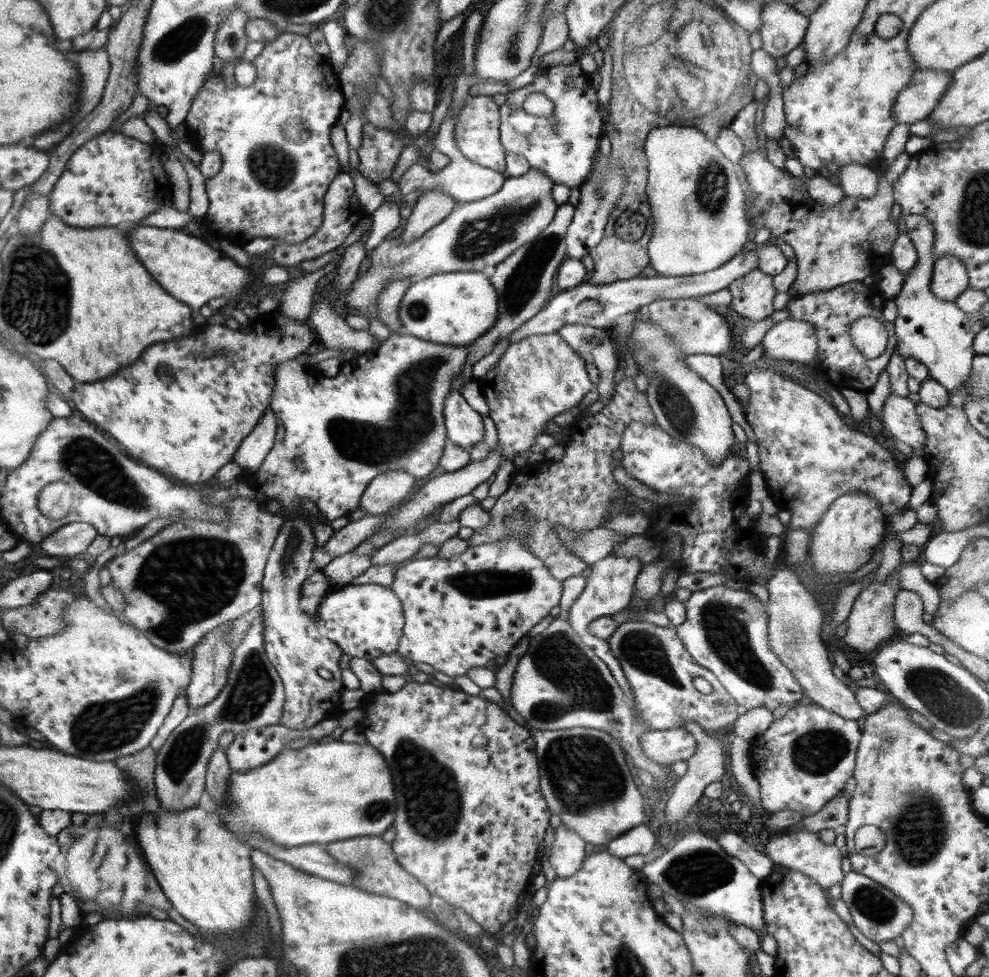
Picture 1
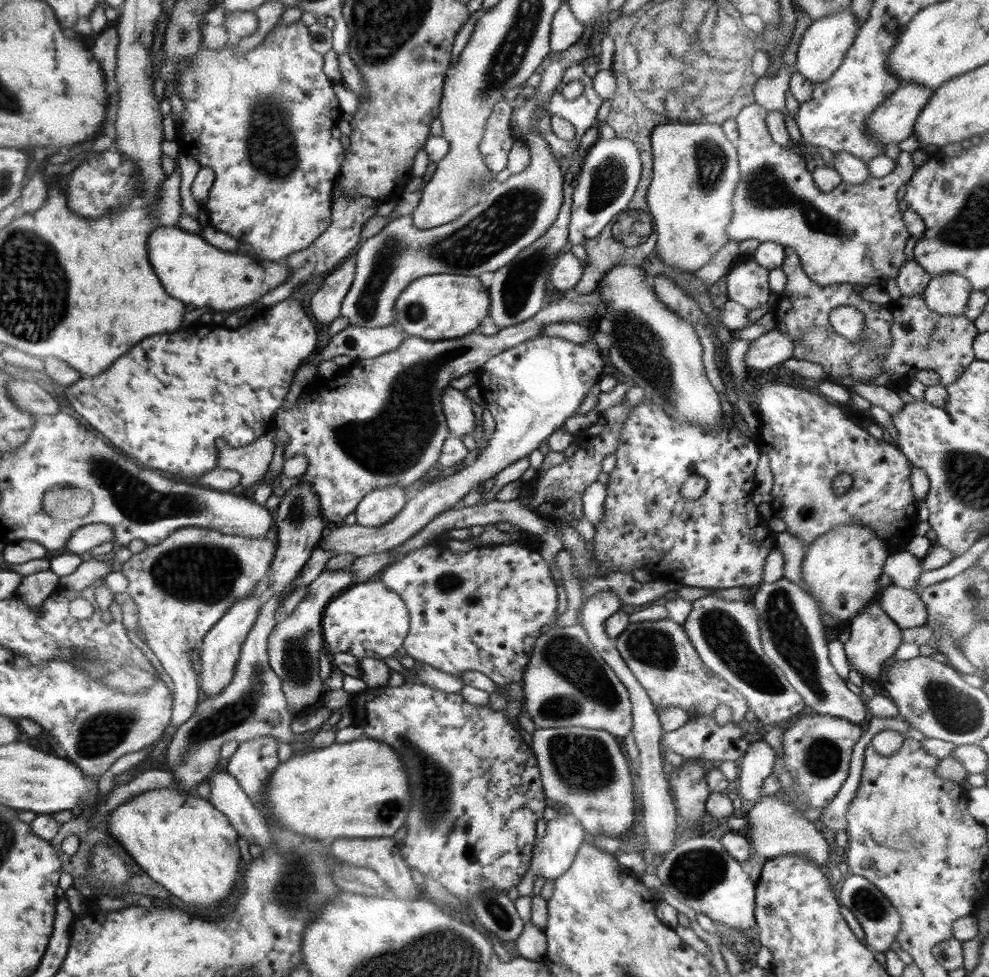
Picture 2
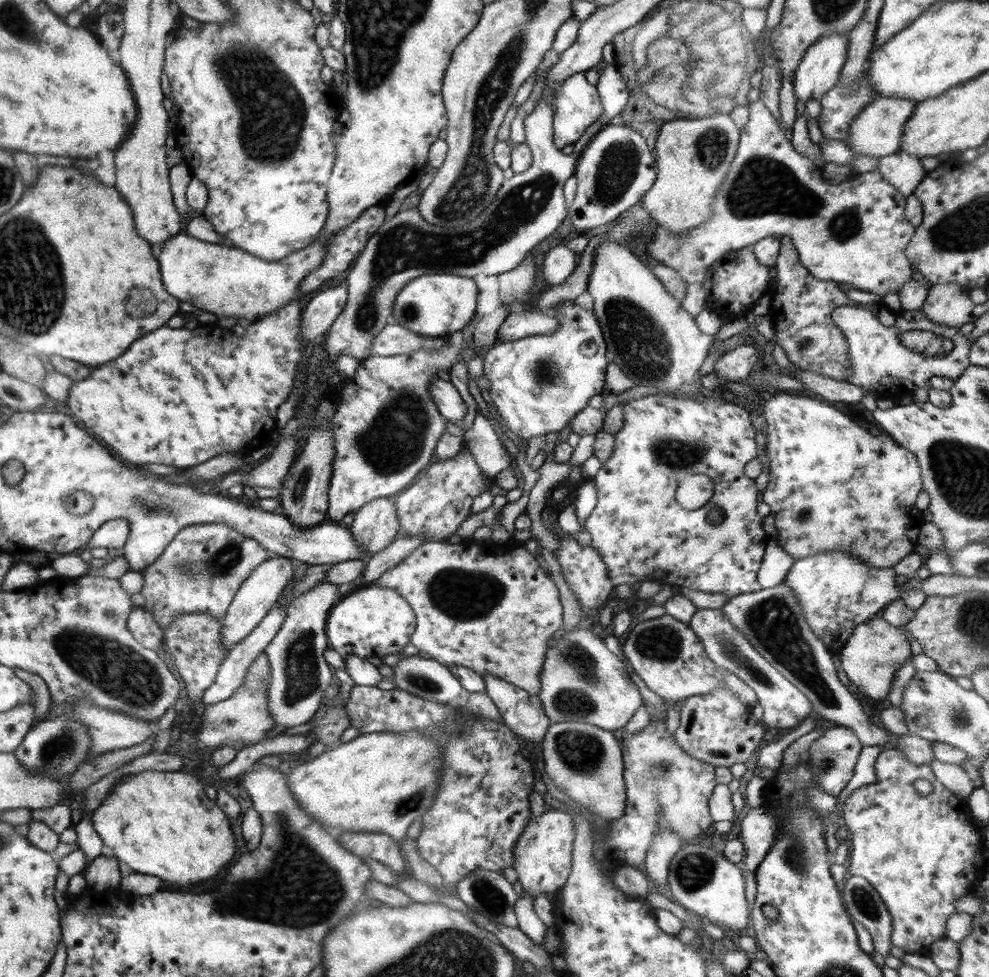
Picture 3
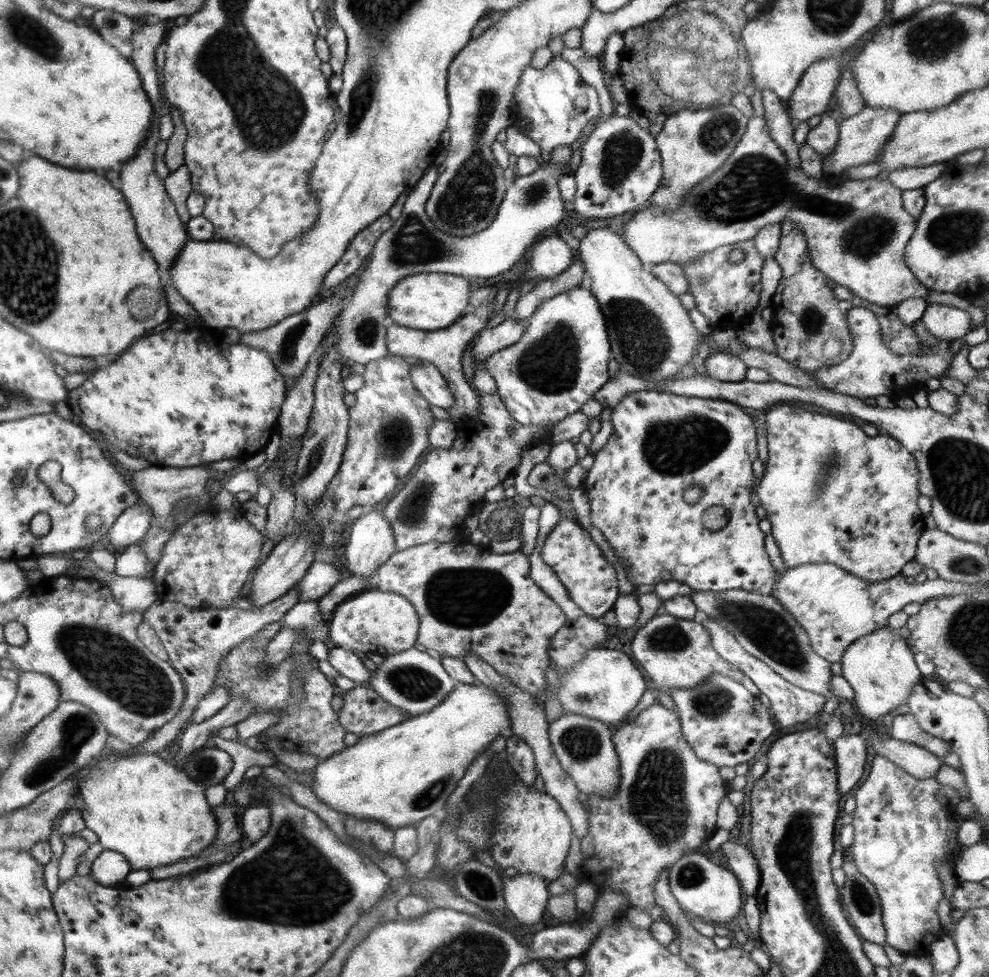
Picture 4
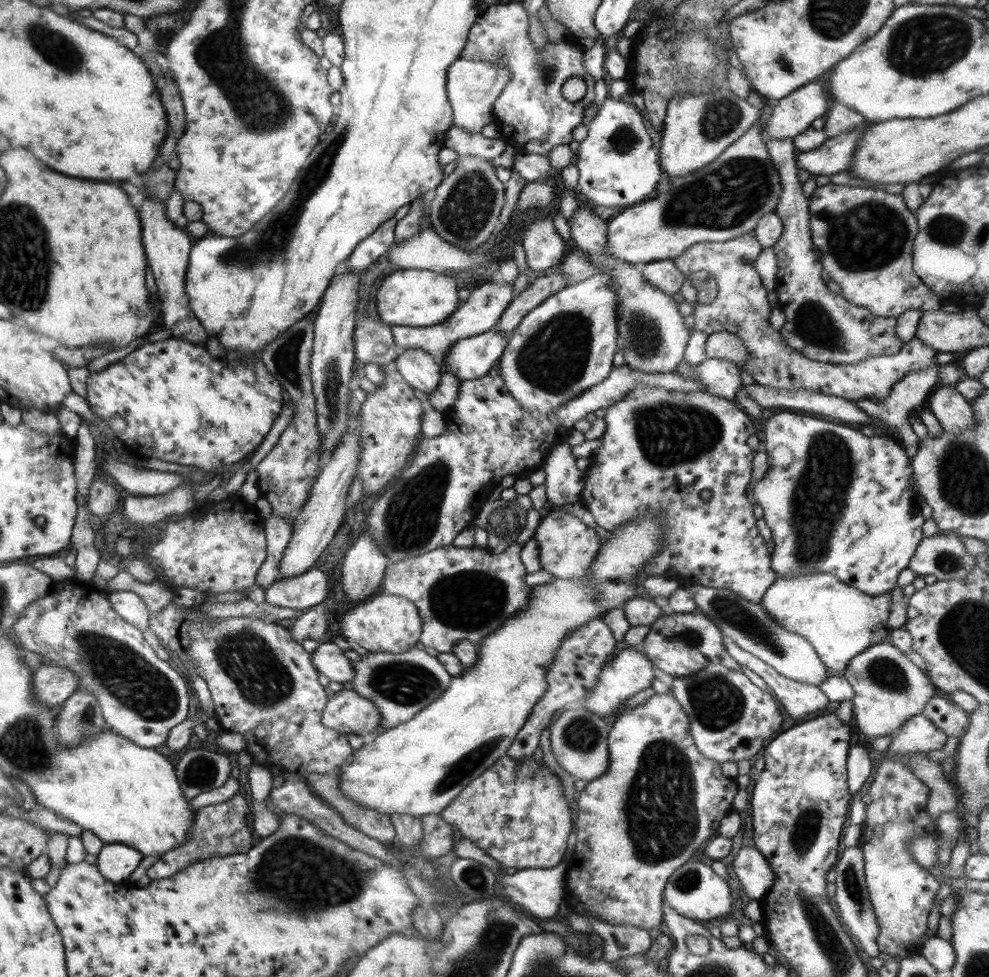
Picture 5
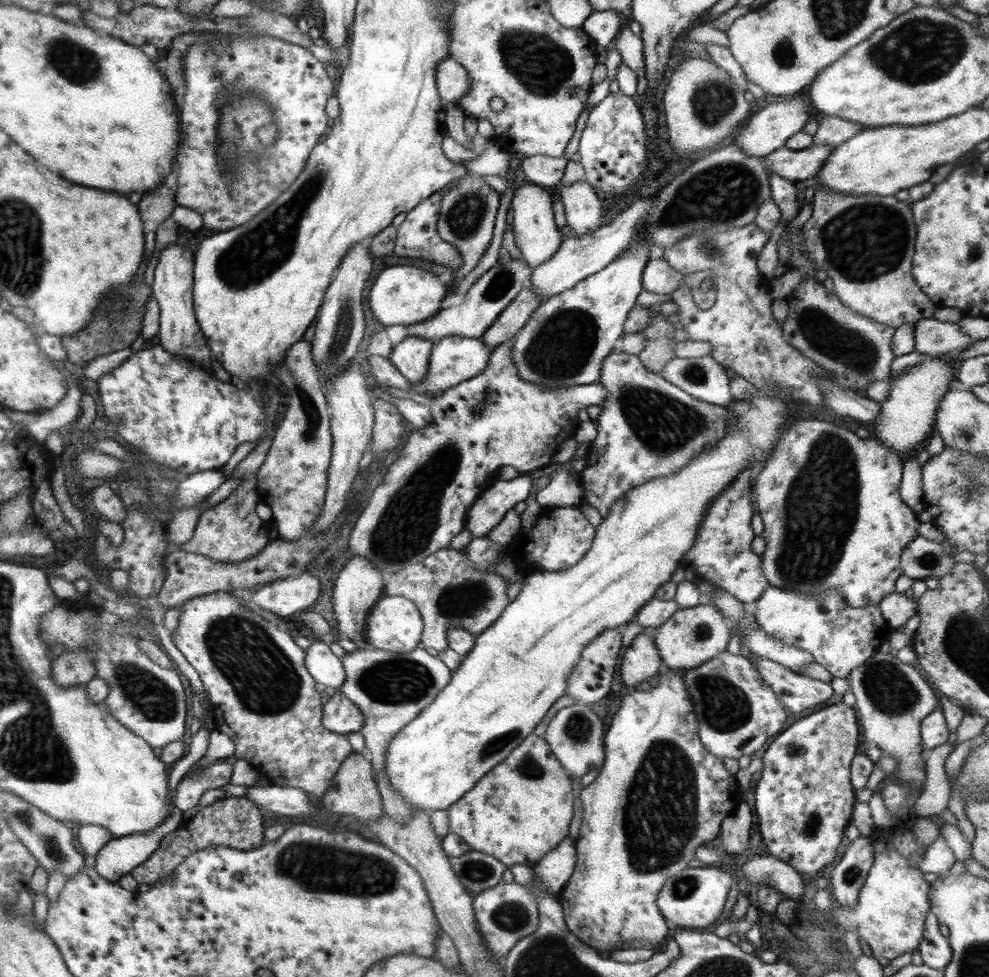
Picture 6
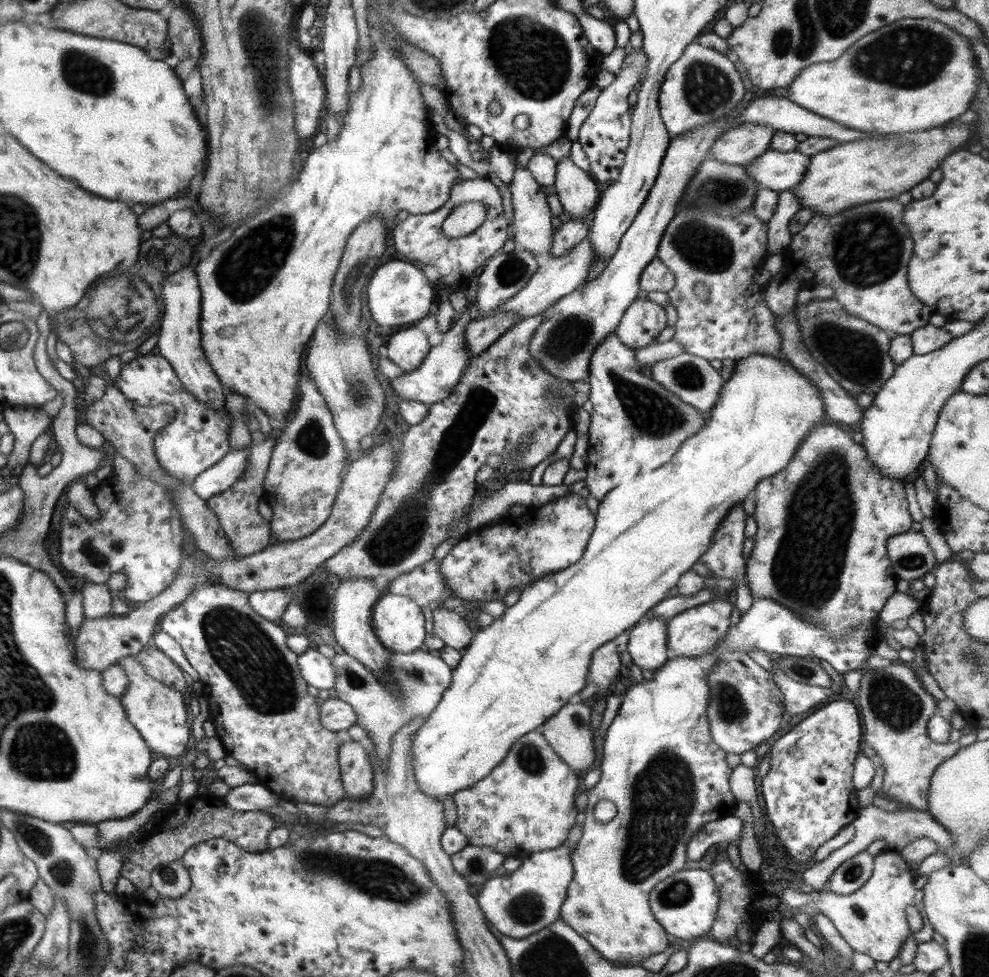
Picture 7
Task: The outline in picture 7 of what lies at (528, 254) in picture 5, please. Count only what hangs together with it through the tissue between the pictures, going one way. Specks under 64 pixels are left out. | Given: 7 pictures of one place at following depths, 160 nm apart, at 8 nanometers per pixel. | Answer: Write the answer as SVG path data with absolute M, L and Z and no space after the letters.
M516 164L513 180L509 184L512 193L512 205L514 205L514 221L512 223L511 235L513 239L523 246L527 251L532 252L535 257L538 255L549 255L553 241L552 218L553 215L546 201L546 194L540 190L532 173L527 167Z

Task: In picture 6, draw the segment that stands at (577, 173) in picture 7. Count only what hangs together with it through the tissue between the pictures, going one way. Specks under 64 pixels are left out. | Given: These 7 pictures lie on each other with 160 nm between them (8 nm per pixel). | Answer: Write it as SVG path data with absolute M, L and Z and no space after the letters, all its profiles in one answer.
M586 180L562 187L560 198L566 211L567 225L576 231L576 236L589 236L604 224L600 196Z

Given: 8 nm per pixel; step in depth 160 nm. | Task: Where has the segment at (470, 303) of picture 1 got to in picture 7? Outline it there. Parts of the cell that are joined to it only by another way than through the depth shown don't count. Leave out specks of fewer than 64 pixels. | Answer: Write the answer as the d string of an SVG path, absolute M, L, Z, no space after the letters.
M392 260L377 267L367 286L367 293L372 318L380 326L415 325L429 312L434 311L438 302L436 284L430 282L418 267L410 263L410 260Z

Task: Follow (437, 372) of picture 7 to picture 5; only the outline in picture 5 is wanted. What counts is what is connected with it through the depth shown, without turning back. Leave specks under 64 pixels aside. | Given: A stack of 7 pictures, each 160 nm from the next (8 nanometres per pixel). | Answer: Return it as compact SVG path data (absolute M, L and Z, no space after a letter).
M490 329L470 338L461 338L451 347L443 364L460 380L483 377L505 352L505 332Z

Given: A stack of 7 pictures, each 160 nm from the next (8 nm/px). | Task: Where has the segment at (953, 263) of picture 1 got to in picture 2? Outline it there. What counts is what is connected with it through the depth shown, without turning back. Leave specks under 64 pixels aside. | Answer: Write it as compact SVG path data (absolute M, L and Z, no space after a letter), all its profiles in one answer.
M942 274L931 277L923 292L927 307L942 316L965 314L972 285L959 274Z

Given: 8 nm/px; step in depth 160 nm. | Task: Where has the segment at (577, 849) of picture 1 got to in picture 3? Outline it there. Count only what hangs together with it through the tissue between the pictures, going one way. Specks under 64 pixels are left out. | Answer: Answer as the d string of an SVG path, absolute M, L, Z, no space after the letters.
M546 808L538 816L532 815L527 828L515 840L513 868L526 893L537 897L542 892L558 892L571 873L571 858L576 826L573 818L564 811Z

